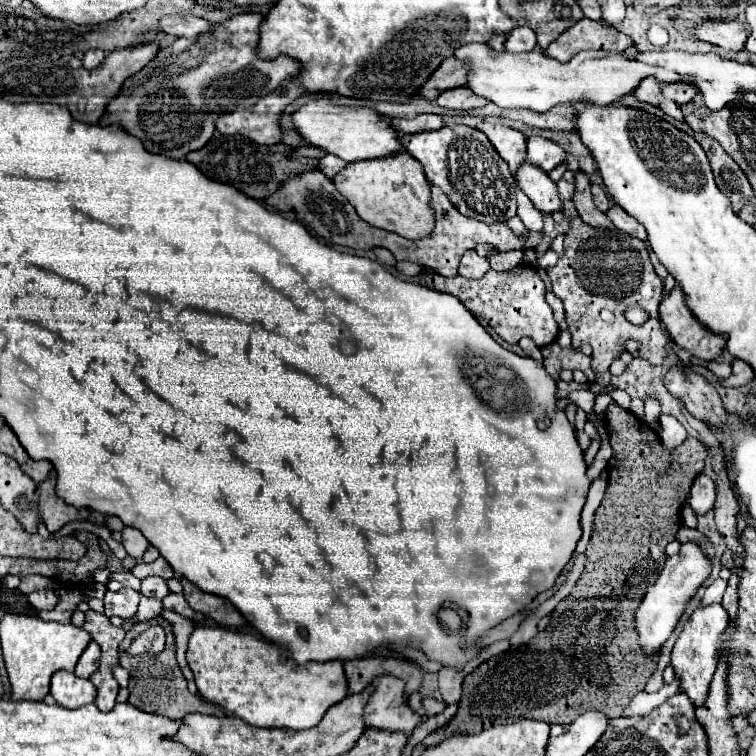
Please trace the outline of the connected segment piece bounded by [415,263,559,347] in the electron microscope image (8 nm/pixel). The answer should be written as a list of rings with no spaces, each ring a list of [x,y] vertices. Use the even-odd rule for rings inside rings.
[[[521,263],[515,269],[503,273],[487,271],[477,281],[467,281],[465,277],[447,279],[431,271],[421,271],[415,281],[441,293],[451,293],[459,297],[461,303],[465,303],[465,307],[473,313],[473,317],[489,323],[511,345],[517,345],[521,337],[531,337],[537,347],[545,347],[551,345],[559,335],[559,325],[553,319],[551,307],[545,301],[545,283],[539,277],[537,267],[531,267],[527,263]]]

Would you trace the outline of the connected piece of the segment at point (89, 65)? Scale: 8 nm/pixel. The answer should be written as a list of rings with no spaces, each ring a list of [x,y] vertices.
[[[87,51],[85,57],[83,57],[83,67],[85,69],[95,69],[103,59],[105,59],[103,51]]]

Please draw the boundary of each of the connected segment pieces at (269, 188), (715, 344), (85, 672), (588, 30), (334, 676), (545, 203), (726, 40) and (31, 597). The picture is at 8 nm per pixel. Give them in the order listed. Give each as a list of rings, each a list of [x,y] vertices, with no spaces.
[[[213,135],[213,139],[197,151],[191,151],[185,159],[193,163],[205,177],[233,185],[237,191],[245,193],[251,199],[265,199],[271,195],[281,181],[285,181],[289,175],[295,175],[297,171],[307,171],[315,169],[317,161],[315,159],[289,159],[287,153],[291,151],[289,145],[277,143],[277,145],[257,145],[251,139],[245,139],[241,135]]]
[[[675,285],[673,291],[661,301],[659,319],[667,327],[671,339],[697,359],[711,361],[725,349],[727,335],[709,331],[697,317],[693,317],[679,285]]]
[[[91,641],[91,643],[87,645],[87,649],[83,651],[83,655],[79,657],[79,663],[77,663],[77,667],[75,667],[75,673],[77,673],[79,677],[89,677],[91,673],[97,671],[97,667],[99,667],[99,657],[101,657],[101,649],[99,649],[99,645],[97,645],[95,641]]]
[[[583,17],[573,27],[569,27],[567,31],[563,31],[541,53],[547,55],[547,57],[557,59],[561,63],[567,63],[579,51],[589,51],[589,49],[599,51],[599,49],[603,49],[603,51],[621,53],[629,45],[633,45],[631,37],[619,33],[613,27],[607,27],[607,25],[601,25],[597,21],[591,21],[591,19]]]
[[[213,623],[195,627],[189,637],[187,661],[195,675],[197,689],[207,701],[221,705],[231,715],[257,727],[315,727],[325,711],[347,695],[341,661],[297,667],[277,645]]]
[[[523,163],[517,171],[517,185],[533,201],[533,205],[543,213],[565,211],[563,201],[557,193],[557,185],[541,169],[535,169],[529,163]]]
[[[701,21],[689,29],[695,39],[719,45],[729,51],[741,51],[747,41],[747,29],[739,21]]]
[[[43,589],[43,591],[33,591],[33,593],[29,593],[29,595],[27,595],[27,601],[29,601],[37,611],[41,611],[41,609],[53,609],[59,599],[57,599],[55,591]]]

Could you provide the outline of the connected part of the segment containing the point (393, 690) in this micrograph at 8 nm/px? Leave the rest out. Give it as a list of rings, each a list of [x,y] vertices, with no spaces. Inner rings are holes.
[[[377,677],[373,687],[375,691],[371,693],[363,711],[365,727],[375,727],[381,731],[403,731],[409,739],[417,727],[419,715],[413,713],[403,699],[401,679]]]

